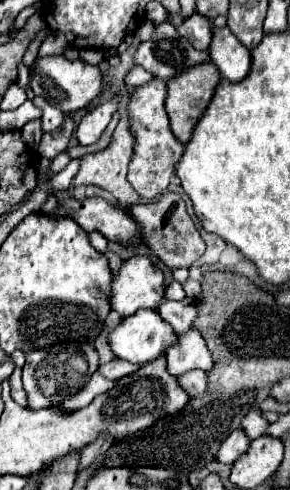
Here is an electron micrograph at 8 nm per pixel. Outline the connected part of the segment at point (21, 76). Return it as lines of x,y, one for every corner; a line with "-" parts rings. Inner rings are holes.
21,61
18,65
18,75
16,82
20,87
26,90
28,100
32,101
35,97
35,94
29,85
29,75
30,75
29,69
25,67

